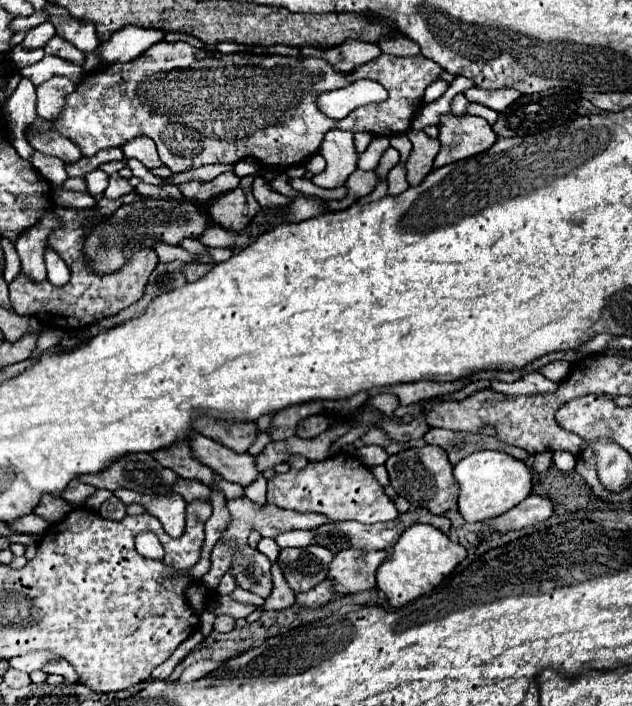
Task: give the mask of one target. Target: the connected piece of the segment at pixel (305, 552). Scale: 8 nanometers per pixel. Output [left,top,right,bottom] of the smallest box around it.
[278,546,334,592]

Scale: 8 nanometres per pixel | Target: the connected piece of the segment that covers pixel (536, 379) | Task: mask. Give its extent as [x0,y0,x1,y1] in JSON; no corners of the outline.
[492,372,558,396]

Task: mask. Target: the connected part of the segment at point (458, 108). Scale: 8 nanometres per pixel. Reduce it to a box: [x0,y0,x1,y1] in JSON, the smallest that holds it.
[450,93,469,116]

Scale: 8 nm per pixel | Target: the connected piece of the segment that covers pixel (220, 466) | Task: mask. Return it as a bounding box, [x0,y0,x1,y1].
[188,432,258,486]

